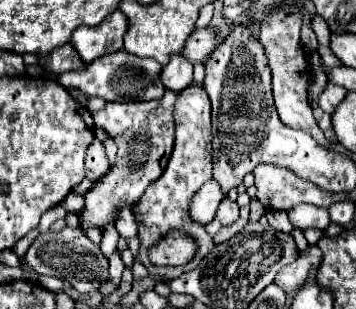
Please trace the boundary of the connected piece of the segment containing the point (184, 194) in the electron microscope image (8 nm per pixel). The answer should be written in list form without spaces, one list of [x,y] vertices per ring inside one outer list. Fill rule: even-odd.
[[[189,86],[185,92],[177,96],[175,102],[175,148],[169,158],[169,164],[161,178],[157,178],[141,196],[141,200],[135,204],[135,218],[139,220],[139,238],[141,238],[141,252],[139,258],[143,266],[149,270],[151,278],[157,280],[173,280],[181,276],[183,272],[193,270],[213,248],[211,236],[201,228],[199,224],[193,224],[189,220],[189,200],[193,198],[193,192],[201,188],[207,180],[211,180],[211,104],[205,88],[201,86]],[[169,232],[183,232],[197,244],[195,258],[183,266],[157,266],[149,260],[149,250],[159,240],[163,240]]]

